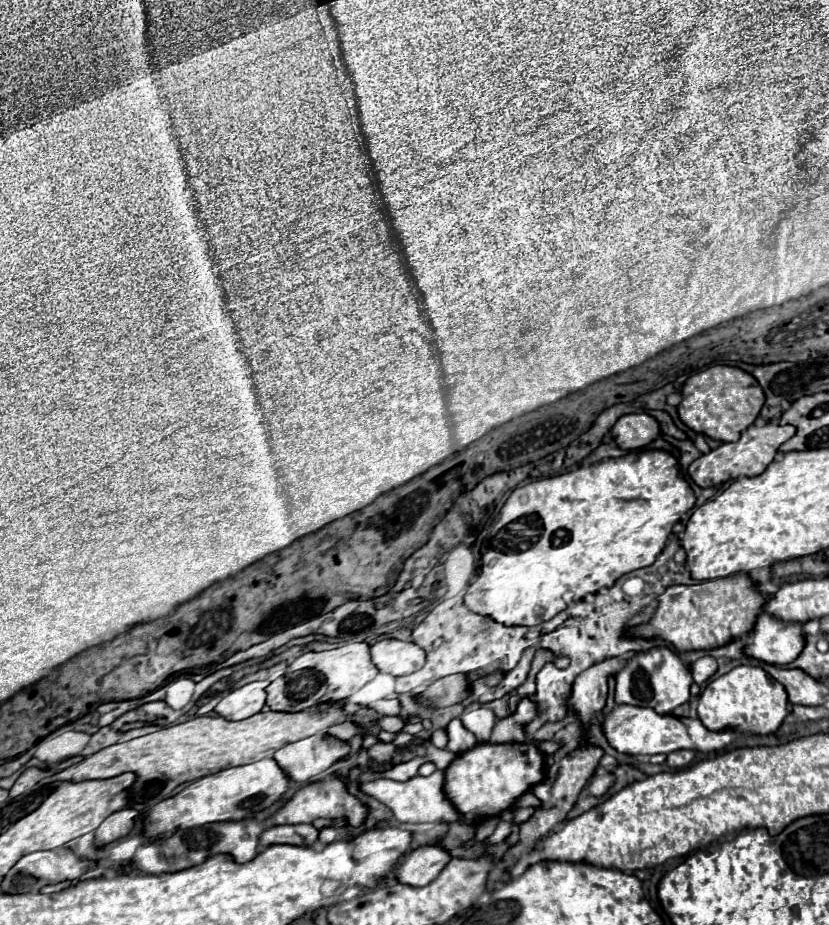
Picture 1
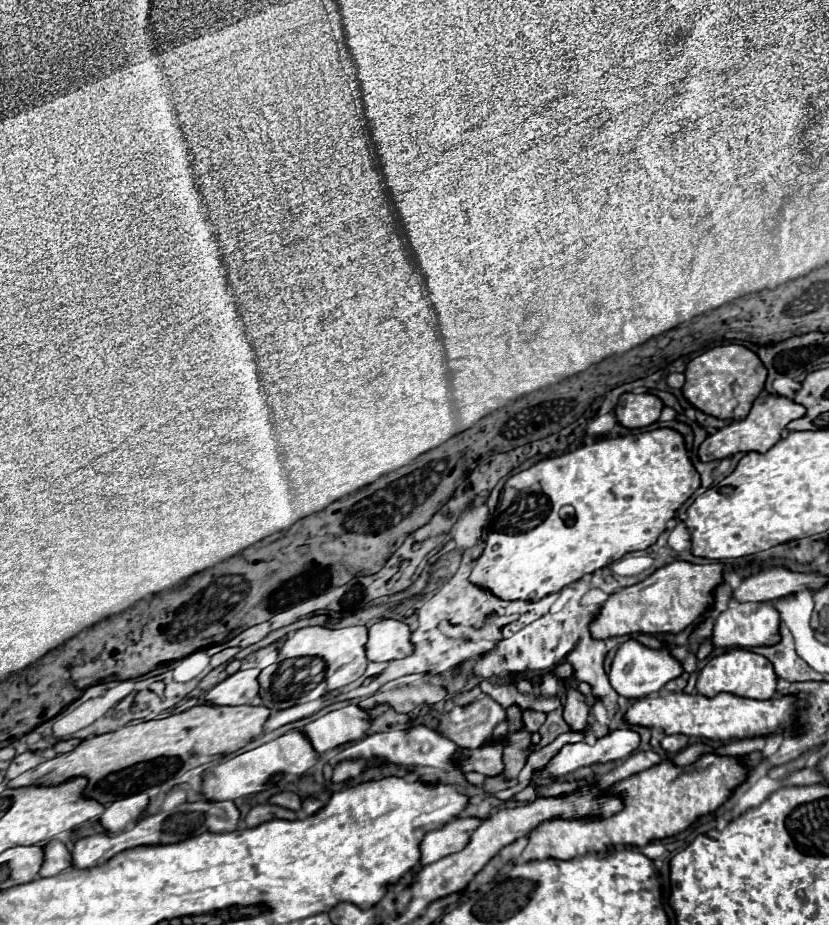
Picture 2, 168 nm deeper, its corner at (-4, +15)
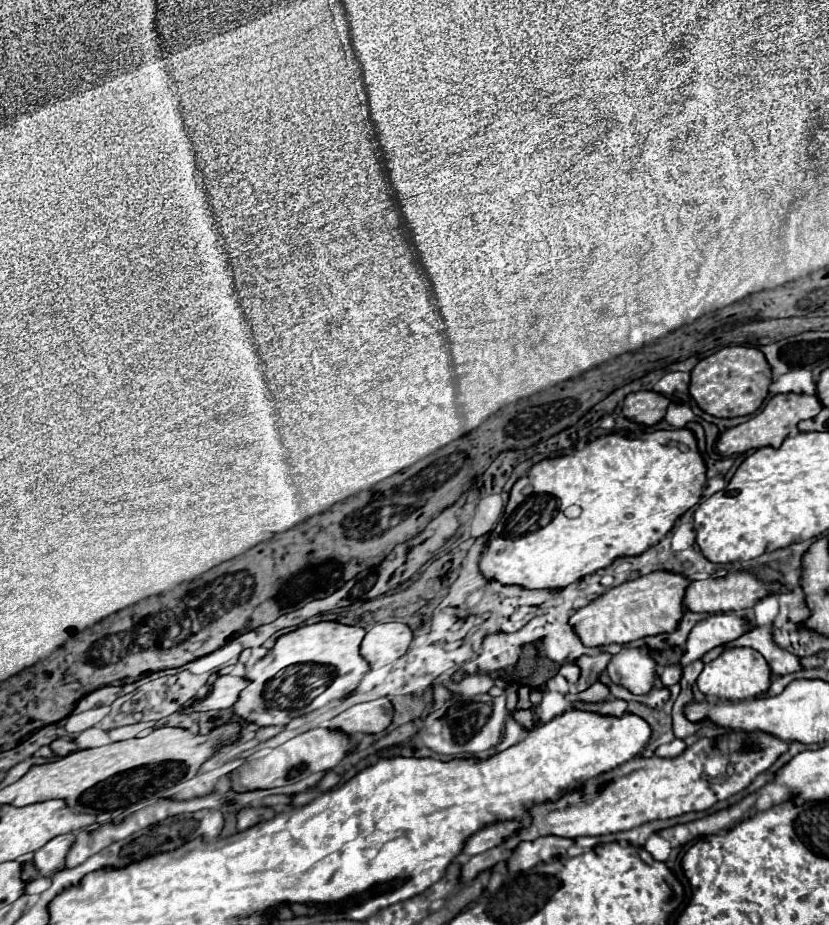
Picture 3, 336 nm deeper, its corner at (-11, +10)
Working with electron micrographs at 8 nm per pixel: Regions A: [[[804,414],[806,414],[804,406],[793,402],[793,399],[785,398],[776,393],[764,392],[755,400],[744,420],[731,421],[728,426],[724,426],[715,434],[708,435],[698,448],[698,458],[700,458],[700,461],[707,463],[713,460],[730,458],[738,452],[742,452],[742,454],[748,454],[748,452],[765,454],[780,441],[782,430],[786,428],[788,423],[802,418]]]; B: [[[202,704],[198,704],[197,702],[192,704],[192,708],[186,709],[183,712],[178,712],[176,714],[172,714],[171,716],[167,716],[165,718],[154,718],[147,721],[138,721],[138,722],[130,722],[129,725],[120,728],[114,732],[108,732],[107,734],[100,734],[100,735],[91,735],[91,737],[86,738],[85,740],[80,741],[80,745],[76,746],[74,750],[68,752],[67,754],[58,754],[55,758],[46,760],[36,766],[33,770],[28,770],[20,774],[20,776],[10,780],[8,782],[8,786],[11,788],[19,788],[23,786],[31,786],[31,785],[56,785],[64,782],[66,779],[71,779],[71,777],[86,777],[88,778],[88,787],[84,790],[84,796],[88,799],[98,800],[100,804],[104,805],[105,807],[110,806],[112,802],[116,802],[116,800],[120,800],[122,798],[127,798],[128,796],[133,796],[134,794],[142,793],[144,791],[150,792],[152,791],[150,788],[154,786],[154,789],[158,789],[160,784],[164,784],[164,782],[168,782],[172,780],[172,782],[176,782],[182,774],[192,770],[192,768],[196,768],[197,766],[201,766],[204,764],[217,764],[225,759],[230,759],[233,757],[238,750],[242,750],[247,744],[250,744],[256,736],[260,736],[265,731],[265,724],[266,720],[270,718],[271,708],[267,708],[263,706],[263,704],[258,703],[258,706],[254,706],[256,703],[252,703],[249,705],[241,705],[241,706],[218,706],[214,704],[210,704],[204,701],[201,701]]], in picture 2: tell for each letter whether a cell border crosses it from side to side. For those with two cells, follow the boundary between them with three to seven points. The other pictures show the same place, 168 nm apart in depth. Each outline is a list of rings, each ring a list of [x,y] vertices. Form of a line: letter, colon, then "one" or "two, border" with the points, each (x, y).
A: one
B: one

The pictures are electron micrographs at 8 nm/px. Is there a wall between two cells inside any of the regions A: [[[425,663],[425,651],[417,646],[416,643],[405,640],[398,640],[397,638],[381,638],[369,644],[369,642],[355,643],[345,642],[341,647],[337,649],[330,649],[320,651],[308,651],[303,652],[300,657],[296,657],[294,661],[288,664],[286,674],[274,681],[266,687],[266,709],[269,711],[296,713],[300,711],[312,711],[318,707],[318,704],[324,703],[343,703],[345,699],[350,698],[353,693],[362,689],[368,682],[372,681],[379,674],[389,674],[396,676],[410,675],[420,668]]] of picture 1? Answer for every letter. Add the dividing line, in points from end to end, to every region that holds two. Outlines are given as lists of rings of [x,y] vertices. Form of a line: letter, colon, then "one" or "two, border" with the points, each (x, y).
A: two, border (371, 644), (369, 647), (370, 658), (379, 673)

